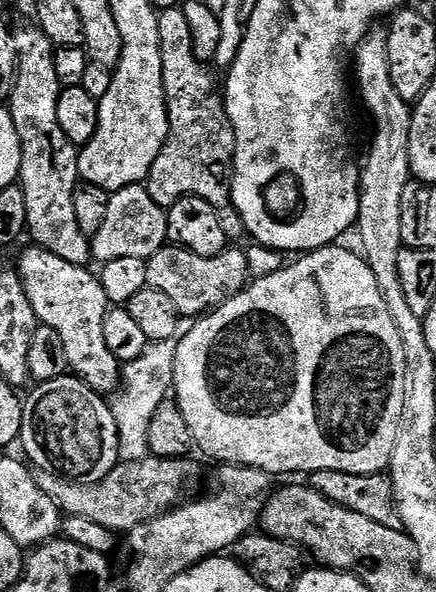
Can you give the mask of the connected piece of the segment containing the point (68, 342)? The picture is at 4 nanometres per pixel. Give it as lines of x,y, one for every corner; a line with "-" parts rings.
28,246
21,254
18,265
20,277
26,286
26,298
30,298
30,306
34,306
37,321
43,327
58,330
58,338
62,338
62,347
66,350
68,367
76,379
89,384
96,392
112,394
121,387
122,365
114,358
114,354
110,354
110,349
106,346
106,334
103,333
104,316
110,307
106,290
102,290
99,275
95,271
87,272
88,270
83,264
66,262
63,258
58,258
58,254
50,254
44,248
35,246

